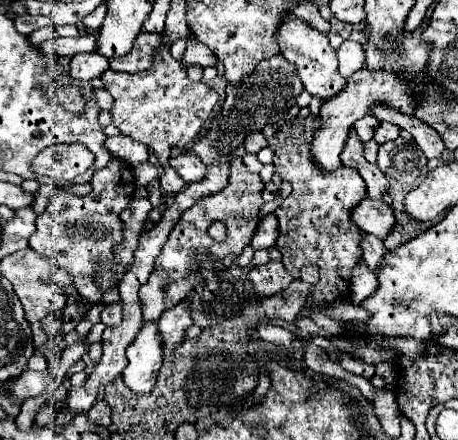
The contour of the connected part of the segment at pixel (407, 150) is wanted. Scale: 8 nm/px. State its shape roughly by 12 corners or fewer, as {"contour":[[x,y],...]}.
{"contour":[[414,142],[380,144],[380,170],[406,190],[428,158]]}

